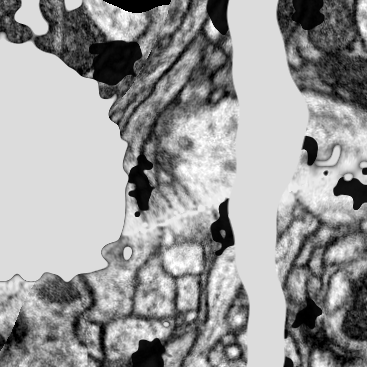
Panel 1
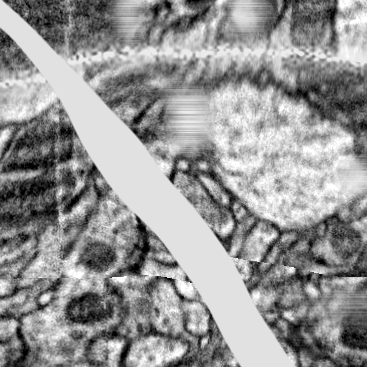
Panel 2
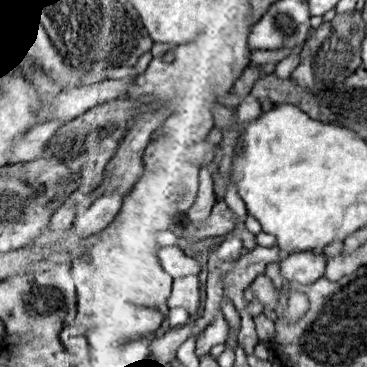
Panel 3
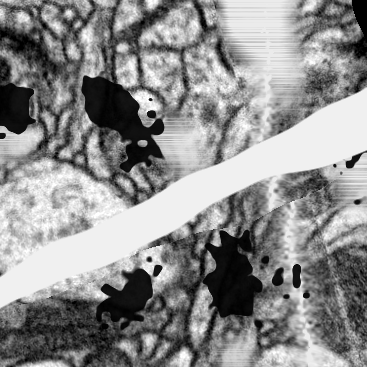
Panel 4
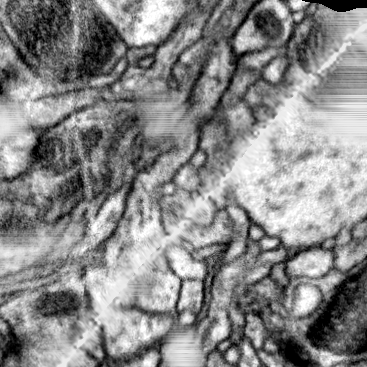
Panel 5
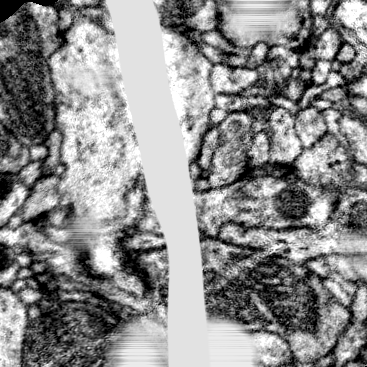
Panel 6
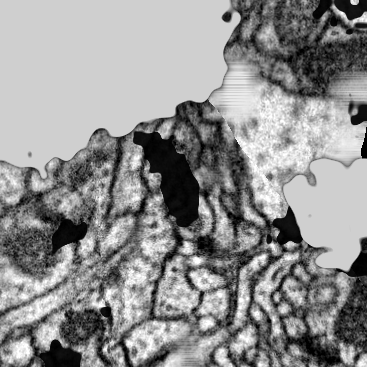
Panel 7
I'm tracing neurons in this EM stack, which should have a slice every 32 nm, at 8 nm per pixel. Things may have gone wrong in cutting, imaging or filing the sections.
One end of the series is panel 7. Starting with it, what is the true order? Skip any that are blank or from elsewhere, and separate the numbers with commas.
7, 3, 5, 4, 1, 2, 6

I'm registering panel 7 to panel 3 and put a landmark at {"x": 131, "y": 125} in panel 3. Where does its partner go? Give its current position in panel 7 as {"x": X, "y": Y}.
{"x": 125, "y": 147}

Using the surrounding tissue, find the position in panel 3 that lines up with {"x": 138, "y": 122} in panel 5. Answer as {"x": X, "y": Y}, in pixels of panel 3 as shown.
{"x": 158, "y": 116}

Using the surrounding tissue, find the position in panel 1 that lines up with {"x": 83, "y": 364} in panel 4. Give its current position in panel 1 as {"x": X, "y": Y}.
{"x": 354, "y": 42}

